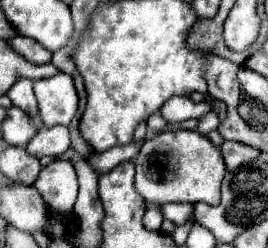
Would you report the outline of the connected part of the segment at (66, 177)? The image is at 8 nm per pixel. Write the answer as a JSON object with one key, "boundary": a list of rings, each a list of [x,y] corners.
{"boundary":[[[54,160],[42,168],[34,186],[42,192],[46,204],[58,212],[70,212],[78,196],[76,170],[68,160]]]}

